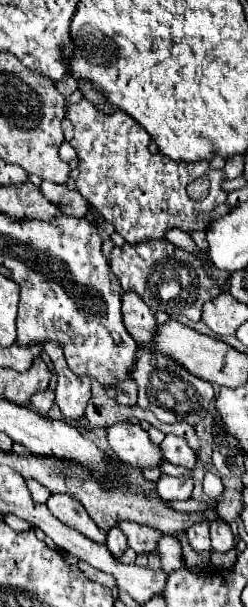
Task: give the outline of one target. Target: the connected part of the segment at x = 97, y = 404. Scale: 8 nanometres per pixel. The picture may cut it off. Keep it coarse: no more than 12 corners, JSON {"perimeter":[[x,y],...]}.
{"perimeter":[[91,379],[93,397],[85,417],[97,429],[121,421],[145,419],[161,429],[163,423],[139,407],[119,405],[105,387]]}

